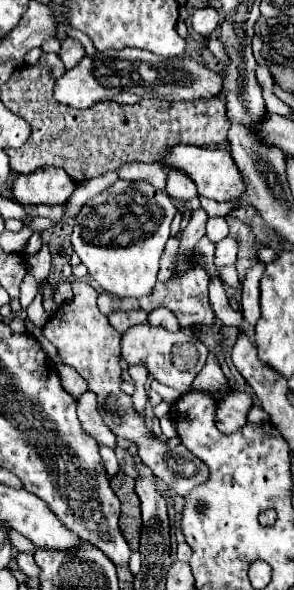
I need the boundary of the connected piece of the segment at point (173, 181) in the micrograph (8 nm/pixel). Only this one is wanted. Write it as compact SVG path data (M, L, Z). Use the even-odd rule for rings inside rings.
M170 171L166 193L176 199L190 199L196 195L196 185L192 183L192 179L188 179L188 175L180 175L180 171Z

